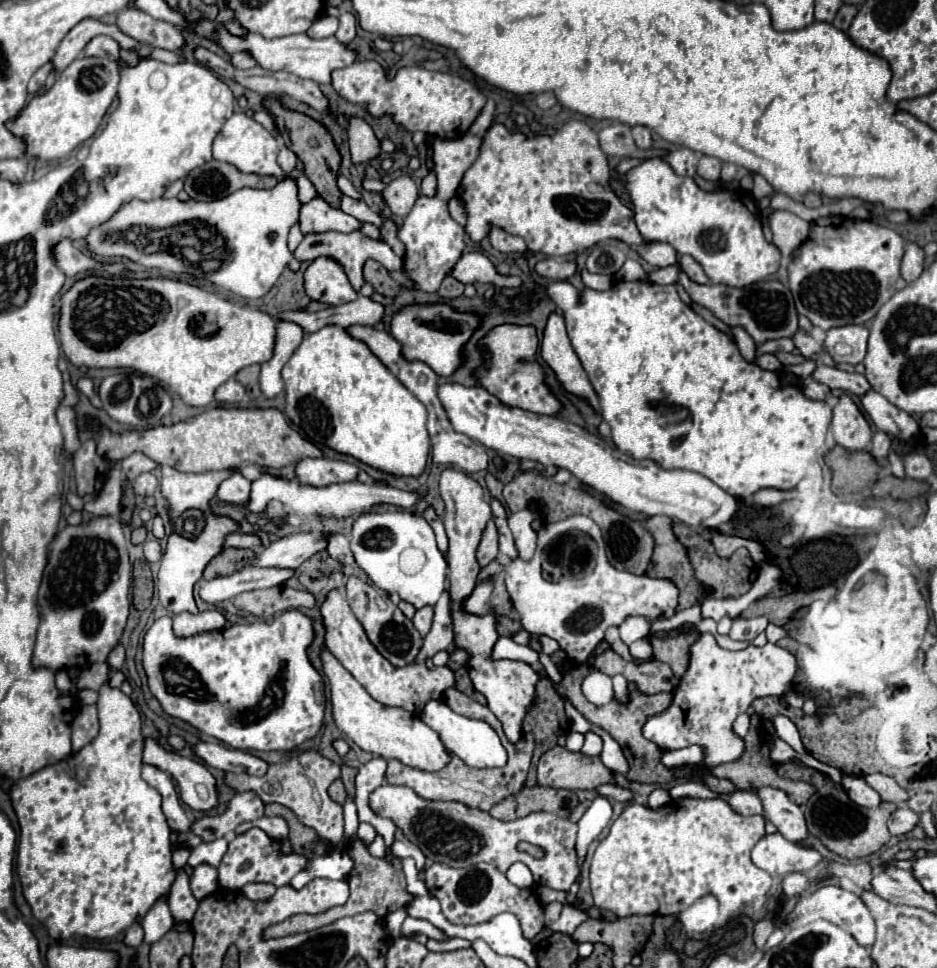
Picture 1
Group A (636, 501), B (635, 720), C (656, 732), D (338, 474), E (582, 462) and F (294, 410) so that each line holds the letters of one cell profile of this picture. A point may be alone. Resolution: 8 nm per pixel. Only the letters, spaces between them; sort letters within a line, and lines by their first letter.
A E
B
C
D
F

